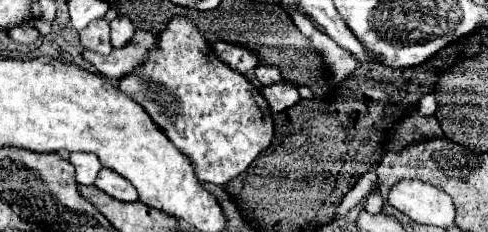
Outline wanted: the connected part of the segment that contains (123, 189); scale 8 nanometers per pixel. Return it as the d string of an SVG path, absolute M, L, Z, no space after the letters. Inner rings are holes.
M101 169L99 171L95 187L99 187L103 193L107 193L107 195L119 199L119 201L137 201L135 187L111 169Z

